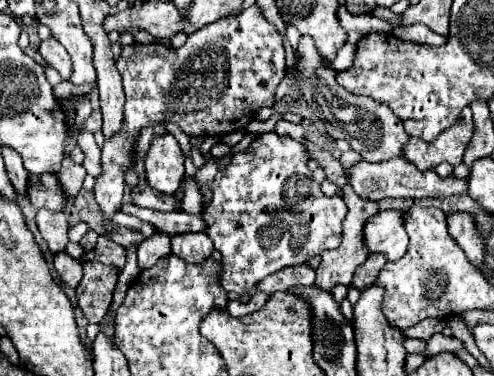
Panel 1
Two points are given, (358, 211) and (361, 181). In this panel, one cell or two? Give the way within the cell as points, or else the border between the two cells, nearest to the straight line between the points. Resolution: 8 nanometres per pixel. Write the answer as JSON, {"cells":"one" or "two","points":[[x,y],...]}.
{"cells":"two","points":[[349,175],[352,191],[355,191],[356,195],[359,195],[361,196],[361,198],[364,199],[378,201]]}

